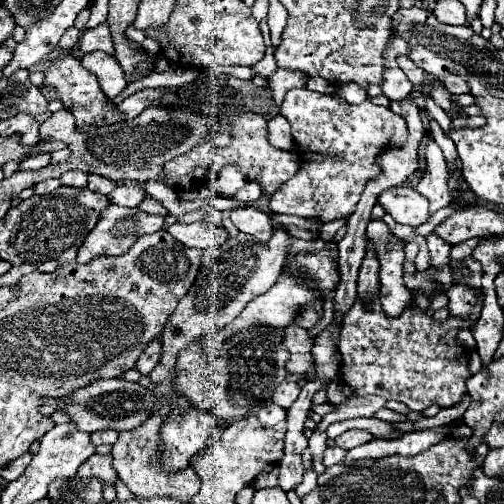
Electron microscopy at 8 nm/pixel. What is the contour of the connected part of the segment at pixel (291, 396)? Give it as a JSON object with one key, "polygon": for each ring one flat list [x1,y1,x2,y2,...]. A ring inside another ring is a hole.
{"polygon":[[283,381,273,393,273,401,277,405,281,405,283,409,289,409,293,405,293,401,297,399,299,391,301,391,301,387,295,381]]}

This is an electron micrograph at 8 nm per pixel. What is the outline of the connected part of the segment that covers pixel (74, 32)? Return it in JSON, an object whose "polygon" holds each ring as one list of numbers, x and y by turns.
{"polygon":[[69,27,65,31,65,35,61,37,61,41,59,41,59,47,61,49,71,49,79,41,79,35,81,35,81,31,77,27]]}

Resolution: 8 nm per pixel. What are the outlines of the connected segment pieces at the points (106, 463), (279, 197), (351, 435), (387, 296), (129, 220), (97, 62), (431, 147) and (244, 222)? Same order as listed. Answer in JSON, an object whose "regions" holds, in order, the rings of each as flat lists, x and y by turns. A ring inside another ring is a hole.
{"regions":[[[95,453,93,457,89,457,77,471,77,477,89,479,89,477,101,477,101,481,105,483,115,483,117,481,117,471,111,465,113,457,111,455,99,455]],[[301,87,301,89,291,89,285,95,281,109,279,109,279,113,283,113,283,117,291,123,291,135,293,135,293,141,297,147,297,155,301,159,301,167,291,179,287,179,271,195,269,207,275,213,315,219,319,223,347,219,349,215,353,215,365,185,381,173,381,165,379,165,377,157,385,149,393,149,393,147,401,149,407,141,407,123,399,115,395,115,389,107,379,107,379,105,373,105,371,101,351,105,337,93,325,95,325,93,315,93,315,91,309,91,307,87]],[[349,429,345,433,341,433,337,439,335,439,335,445,341,447,341,449,353,449,353,447,359,447,367,441,371,441,373,435,369,431,361,431,361,429]],[[369,221,367,241,377,249,379,259,379,279,381,279,381,305,389,317,399,315,411,305,411,293,403,283,403,245,395,239,383,221]],[[111,203,109,209,105,209,105,213,101,213,101,221,95,225,95,229,89,233,89,237,83,241,83,245,77,253,77,263,85,265,99,255,115,255,115,257,123,255,141,235,161,231,161,227,163,227,163,217,161,215,149,217,147,213,143,213,137,207,131,209,131,207,119,207,119,205]],[[93,51,93,53,83,55,81,63,83,63,85,69,89,69,91,73,97,75,99,85,107,93,109,99,115,99,127,87,125,73,123,73,119,61,113,55,101,53,101,51]],[[429,139,427,143,425,161,427,161,427,171,423,173,415,189,417,193,429,199,429,215,433,215,437,209,451,203,451,195,447,189,447,163,443,159,439,145,433,139]],[[253,205,251,207,237,207,231,211,229,217,241,233,253,235,259,241,267,241,273,235,271,217]]]}

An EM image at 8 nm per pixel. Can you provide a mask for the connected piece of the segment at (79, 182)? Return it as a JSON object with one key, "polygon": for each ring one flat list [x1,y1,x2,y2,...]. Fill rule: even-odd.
{"polygon":[[67,171,67,173,63,173,59,179,61,179,63,185,71,185,71,187,83,189,83,187,87,187,89,175,83,173,83,171]]}

